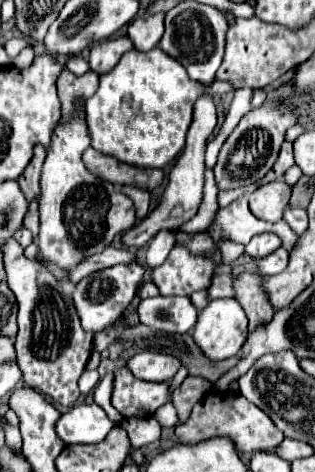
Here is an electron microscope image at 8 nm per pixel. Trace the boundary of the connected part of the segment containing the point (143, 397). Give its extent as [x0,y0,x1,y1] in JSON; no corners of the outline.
[112,366,168,418]

